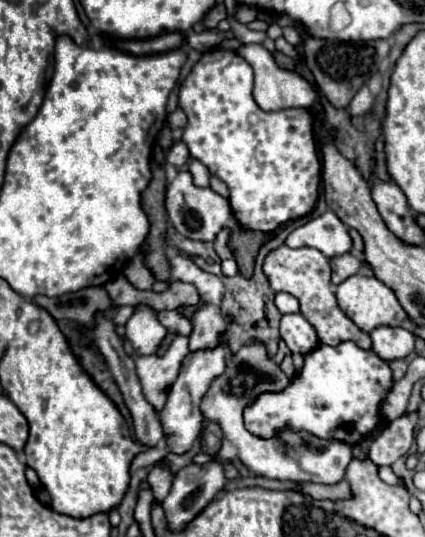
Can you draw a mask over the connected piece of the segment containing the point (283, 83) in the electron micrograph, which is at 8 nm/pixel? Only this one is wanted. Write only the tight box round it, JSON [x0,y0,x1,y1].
[237,44,317,112]

